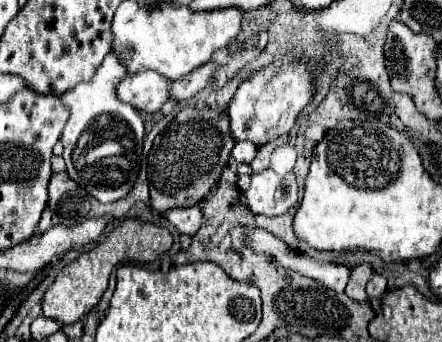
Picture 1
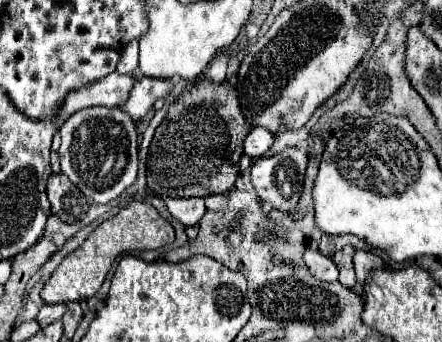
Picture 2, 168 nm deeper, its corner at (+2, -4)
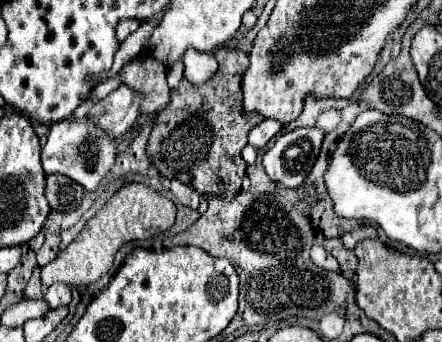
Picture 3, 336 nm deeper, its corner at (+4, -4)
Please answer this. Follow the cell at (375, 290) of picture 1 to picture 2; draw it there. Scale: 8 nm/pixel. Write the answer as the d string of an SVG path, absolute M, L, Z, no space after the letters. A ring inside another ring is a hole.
M355 251L353 263L355 263L355 273L357 273L357 285L359 287L365 287L367 277L373 271L377 271L377 269L383 267L383 259L377 257L377 255L373 255L373 253L367 253L367 251Z

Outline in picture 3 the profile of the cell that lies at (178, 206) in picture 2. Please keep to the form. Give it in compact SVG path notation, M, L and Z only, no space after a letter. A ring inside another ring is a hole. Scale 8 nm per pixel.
M171 179L171 193L173 193L173 197L179 203L183 203L183 205L187 205L191 209L197 209L199 207L201 195L193 187L187 187L187 183L183 183L179 179Z

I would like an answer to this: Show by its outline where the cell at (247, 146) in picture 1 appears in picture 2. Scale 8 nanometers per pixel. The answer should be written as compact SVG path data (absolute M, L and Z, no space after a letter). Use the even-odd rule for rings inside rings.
M261 127L251 129L251 133L245 137L245 143L243 143L245 155L249 155L251 159L259 159L259 157L263 157L263 155L269 151L273 139L275 139L275 137L273 137L269 131L261 129Z

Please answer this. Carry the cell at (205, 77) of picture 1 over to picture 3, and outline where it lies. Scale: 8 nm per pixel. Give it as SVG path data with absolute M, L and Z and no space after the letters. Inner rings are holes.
M119 85L105 99L97 101L85 117L91 119L97 127L103 127L107 135L121 137L137 121L139 105L141 105L141 97L129 87Z

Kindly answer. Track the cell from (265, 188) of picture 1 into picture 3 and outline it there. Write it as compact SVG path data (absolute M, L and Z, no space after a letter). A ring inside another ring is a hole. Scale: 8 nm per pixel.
M299 127L283 133L263 155L263 167L271 179L285 187L299 187L321 151L325 131L319 127Z

